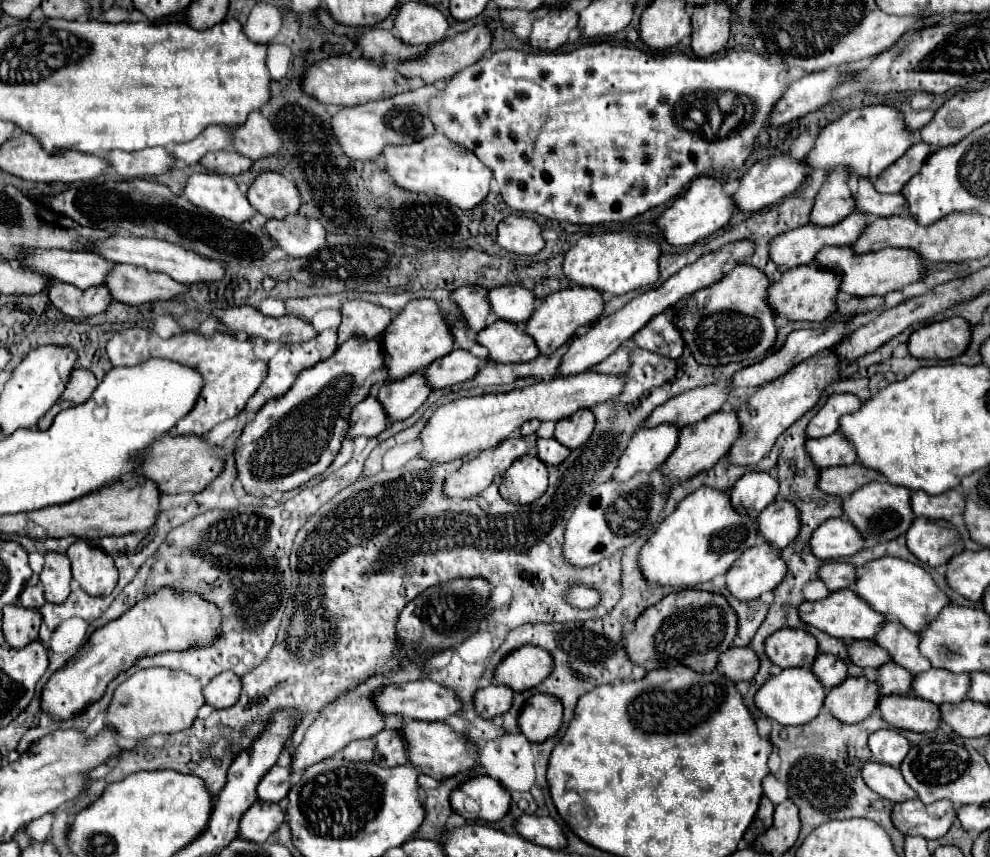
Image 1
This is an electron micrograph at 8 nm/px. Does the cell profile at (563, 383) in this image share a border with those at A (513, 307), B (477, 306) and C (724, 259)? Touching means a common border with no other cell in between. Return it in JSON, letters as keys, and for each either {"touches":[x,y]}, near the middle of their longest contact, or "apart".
{"A":"apart","B":"apart","C":{"touches":[574,373]}}

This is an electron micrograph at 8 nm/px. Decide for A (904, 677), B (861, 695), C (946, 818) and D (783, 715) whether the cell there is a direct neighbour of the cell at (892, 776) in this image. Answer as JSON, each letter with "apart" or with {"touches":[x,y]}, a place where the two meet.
{"A":"apart","B":"apart","C":{"touches":[904,800]},"D":"apart"}

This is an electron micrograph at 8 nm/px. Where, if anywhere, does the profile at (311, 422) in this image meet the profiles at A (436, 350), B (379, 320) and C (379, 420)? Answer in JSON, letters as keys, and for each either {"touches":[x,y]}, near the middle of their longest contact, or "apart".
{"A":{"touches":[384,359]},"B":{"touches":[359,335]},"C":{"touches":[351,411]}}

